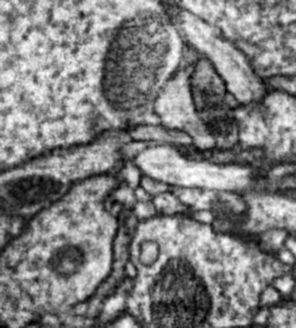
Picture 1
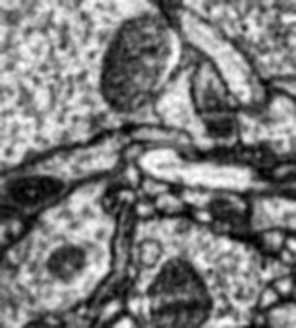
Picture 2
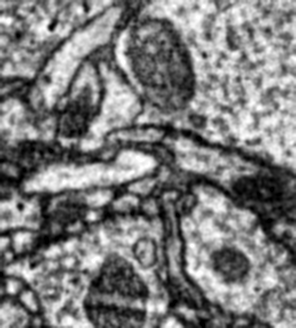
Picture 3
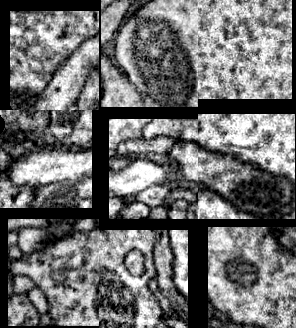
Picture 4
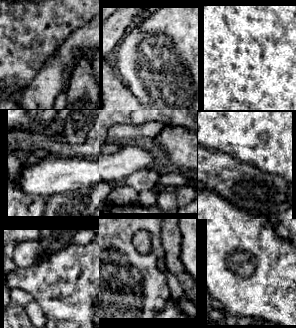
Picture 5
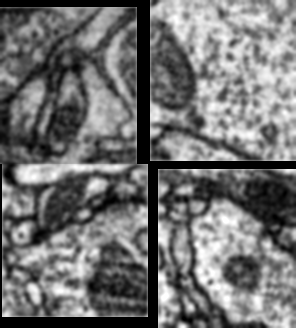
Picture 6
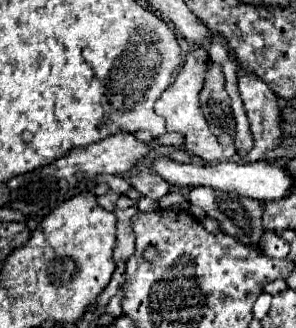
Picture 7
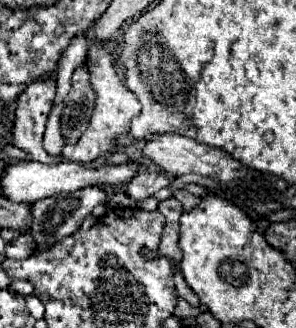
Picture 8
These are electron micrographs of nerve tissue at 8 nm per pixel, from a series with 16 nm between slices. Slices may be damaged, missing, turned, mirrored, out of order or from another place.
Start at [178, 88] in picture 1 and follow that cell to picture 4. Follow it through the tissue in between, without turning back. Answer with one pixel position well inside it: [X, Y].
[120, 102]

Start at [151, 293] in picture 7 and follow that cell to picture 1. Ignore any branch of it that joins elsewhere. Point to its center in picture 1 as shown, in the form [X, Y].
[203, 281]

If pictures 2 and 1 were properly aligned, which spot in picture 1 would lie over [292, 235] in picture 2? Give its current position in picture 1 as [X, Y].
[292, 235]

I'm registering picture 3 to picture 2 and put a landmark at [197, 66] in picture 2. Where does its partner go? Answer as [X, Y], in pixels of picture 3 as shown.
[98, 66]

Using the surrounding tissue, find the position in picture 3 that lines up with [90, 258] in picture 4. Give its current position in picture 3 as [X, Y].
[82, 260]

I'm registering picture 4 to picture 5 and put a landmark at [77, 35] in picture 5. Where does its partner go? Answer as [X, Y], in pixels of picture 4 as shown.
[87, 46]

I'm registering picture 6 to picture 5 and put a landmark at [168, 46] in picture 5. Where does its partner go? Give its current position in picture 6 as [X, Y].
[166, 34]

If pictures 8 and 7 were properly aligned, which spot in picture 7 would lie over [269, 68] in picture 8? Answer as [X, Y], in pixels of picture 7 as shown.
[26, 68]

